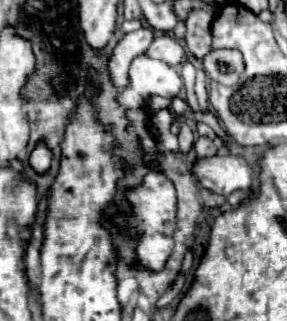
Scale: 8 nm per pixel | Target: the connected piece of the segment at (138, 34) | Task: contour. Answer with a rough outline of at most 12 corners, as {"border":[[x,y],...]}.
{"border":[[152,30],[126,34],[108,58],[116,88],[128,84],[130,62],[144,54]]}

